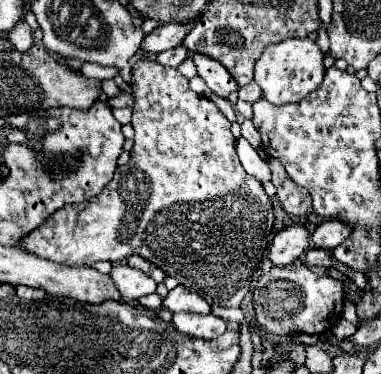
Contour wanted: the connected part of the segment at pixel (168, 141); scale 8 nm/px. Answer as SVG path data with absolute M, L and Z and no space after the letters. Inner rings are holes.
M139 59L133 65L133 89L135 89L135 107L133 107L133 119L131 125L135 129L135 147L131 151L131 159L125 167L119 167L115 171L113 181L95 197L89 199L87 203L77 203L71 207L61 207L59 211L55 211L55 215L51 215L51 219L47 219L47 223L41 223L35 231L27 233L21 241L19 247L25 251L31 251L43 259L51 259L55 263L63 263L63 265L73 265L73 267L85 267L85 265L93 265L97 261L121 261L127 259L131 255L141 255L145 259L149 259L151 263L155 263L157 267L161 267L167 275L175 277L181 285L193 289L195 293L199 293L203 299L207 299L207 303L211 305L219 305L219 307L241 307L243 297L249 291L249 283L251 283L251 275L257 269L257 265L261 263L265 251L267 251L267 237L273 229L273 209L271 209L271 199L267 197L267 193L263 191L263 185L249 177L235 153L235 137L231 133L231 123L227 121L227 117L219 111L219 107L207 99L197 95L195 91L189 89L189 79L183 77L177 69L171 67L163 67L157 61L149 61L149 59Z

